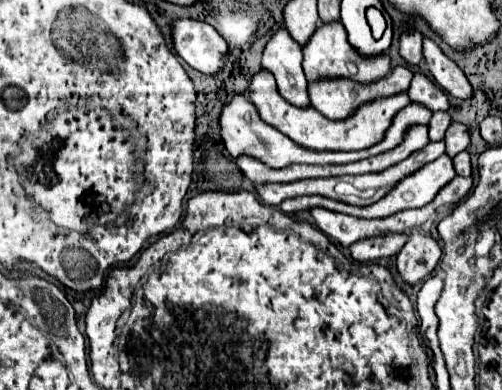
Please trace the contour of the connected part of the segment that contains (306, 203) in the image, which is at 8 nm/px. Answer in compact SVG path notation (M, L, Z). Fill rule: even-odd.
M447 154L439 156L437 162L429 162L427 166L415 170L415 174L409 174L407 178L403 178L403 182L399 182L399 186L393 186L379 202L373 202L371 206L351 206L351 204L345 204L345 202L339 202L339 200L333 200L333 198L323 198L319 194L313 194L313 196L299 196L299 198L287 198L287 202L281 202L279 208L287 214L295 214L299 210L309 210L313 206L321 206L321 208L327 208L327 210L333 210L333 212L343 212L343 214L349 214L349 216L359 216L359 218L385 218L385 216L391 216L399 210L407 210L407 208L421 208L425 206L427 202L431 202L435 198L435 194L447 184L451 182L451 178L455 178L455 168L453 168L453 160L447 158Z

